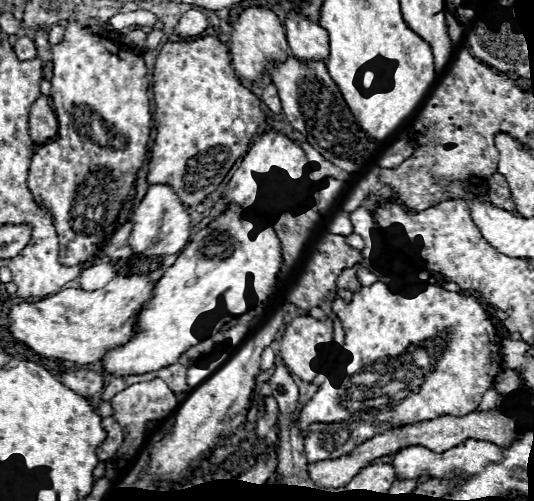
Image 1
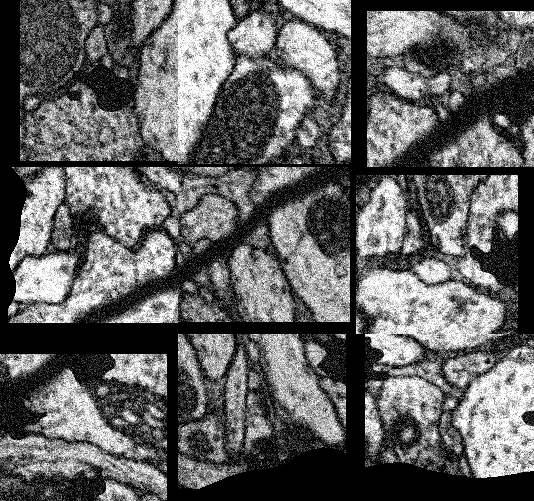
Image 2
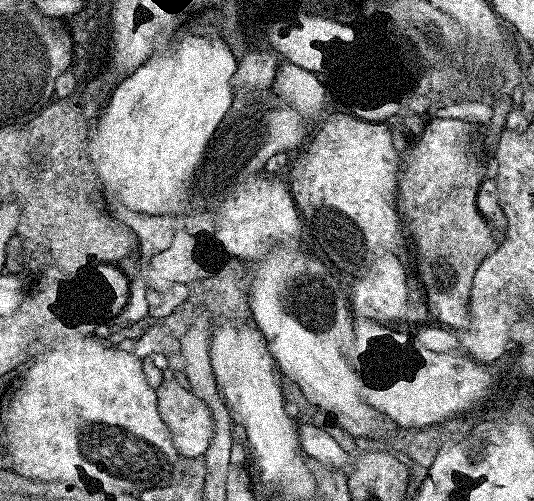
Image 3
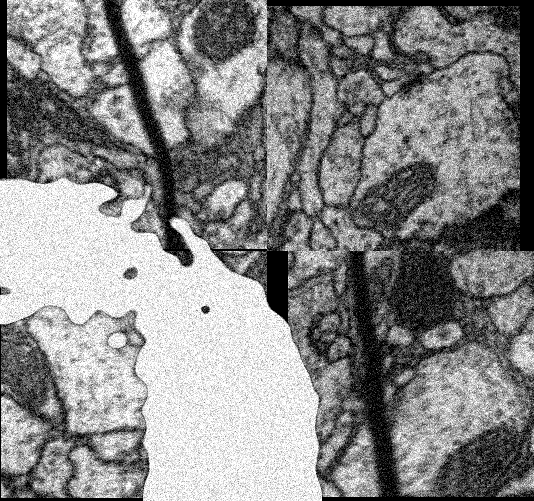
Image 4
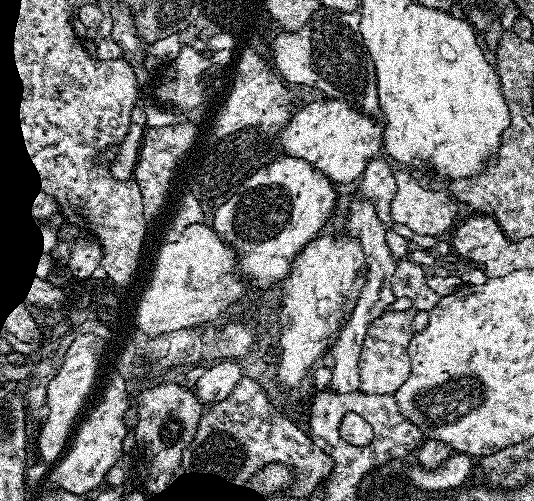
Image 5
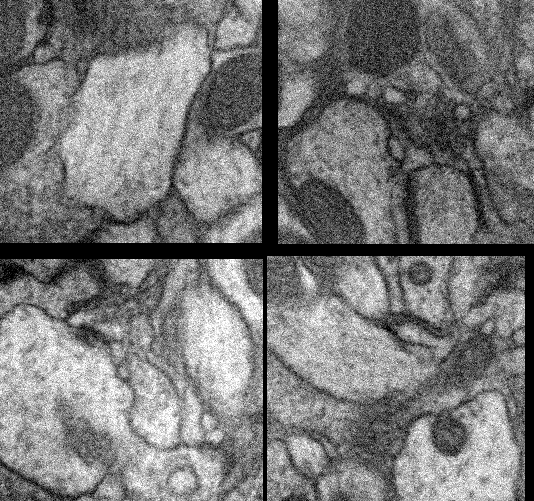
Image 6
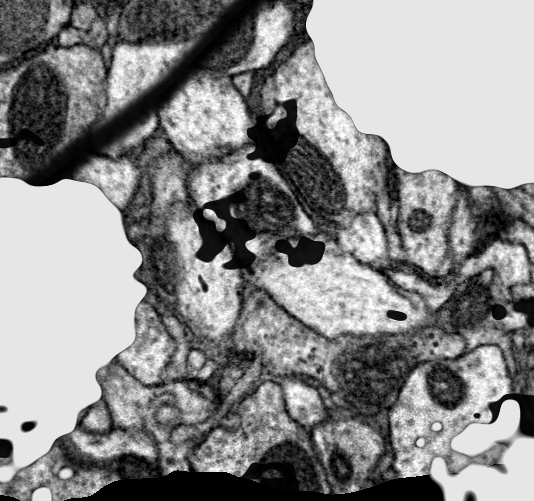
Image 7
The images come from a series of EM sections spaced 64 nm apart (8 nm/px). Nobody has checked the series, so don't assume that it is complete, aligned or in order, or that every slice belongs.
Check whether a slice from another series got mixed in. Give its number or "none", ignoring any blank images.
none

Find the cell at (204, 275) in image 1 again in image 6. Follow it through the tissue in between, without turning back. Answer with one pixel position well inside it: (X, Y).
(254, 264)

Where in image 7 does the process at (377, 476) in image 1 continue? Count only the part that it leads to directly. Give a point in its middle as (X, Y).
(98, 418)

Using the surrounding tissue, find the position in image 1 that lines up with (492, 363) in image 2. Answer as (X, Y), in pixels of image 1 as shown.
(59, 375)

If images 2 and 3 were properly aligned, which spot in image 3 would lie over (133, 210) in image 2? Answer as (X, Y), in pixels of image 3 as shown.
(91, 246)

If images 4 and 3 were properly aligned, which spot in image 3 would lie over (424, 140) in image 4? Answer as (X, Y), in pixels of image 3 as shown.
(95, 401)

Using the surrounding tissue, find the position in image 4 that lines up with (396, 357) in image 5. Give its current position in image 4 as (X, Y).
(351, 167)

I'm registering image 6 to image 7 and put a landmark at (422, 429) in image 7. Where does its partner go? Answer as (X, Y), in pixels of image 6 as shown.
(425, 475)

